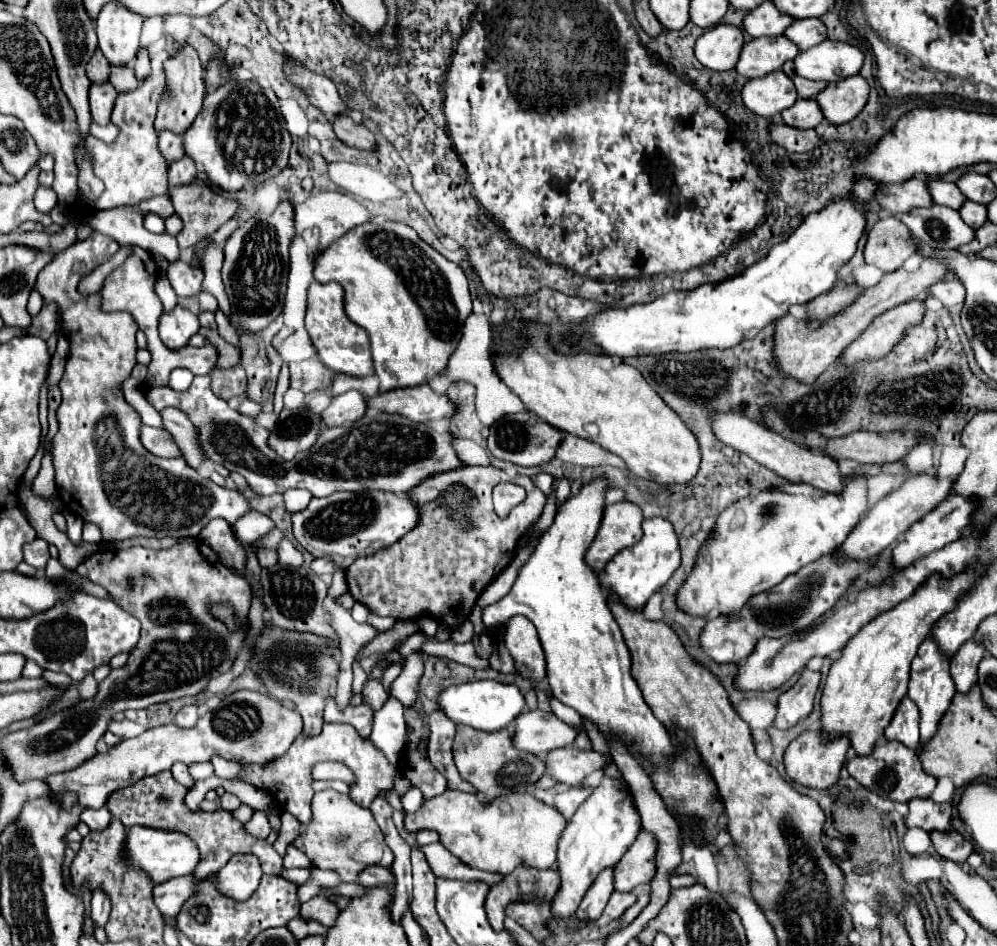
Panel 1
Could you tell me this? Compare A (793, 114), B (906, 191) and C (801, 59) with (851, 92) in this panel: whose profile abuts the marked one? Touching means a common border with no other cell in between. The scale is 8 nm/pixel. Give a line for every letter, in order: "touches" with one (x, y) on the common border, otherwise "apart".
A: touches (820, 108)
B: apart
C: touches (842, 78)

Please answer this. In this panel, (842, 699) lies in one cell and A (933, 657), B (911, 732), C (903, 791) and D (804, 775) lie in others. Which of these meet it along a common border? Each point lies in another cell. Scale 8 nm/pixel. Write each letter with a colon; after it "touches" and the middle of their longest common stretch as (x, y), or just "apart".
A: touches (911, 663)
B: touches (892, 716)
C: touches (872, 750)
D: touches (835, 737)

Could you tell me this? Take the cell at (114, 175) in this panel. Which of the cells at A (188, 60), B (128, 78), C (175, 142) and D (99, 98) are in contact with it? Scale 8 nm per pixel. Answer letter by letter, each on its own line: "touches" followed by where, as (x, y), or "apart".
A: touches (158, 103)
B: touches (130, 90)
C: touches (160, 151)
D: touches (113, 106)

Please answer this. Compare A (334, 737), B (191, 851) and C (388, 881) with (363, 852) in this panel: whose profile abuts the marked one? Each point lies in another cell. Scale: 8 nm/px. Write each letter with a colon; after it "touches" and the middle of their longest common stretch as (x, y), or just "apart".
A: touches (311, 808)
B: apart
C: touches (367, 867)

